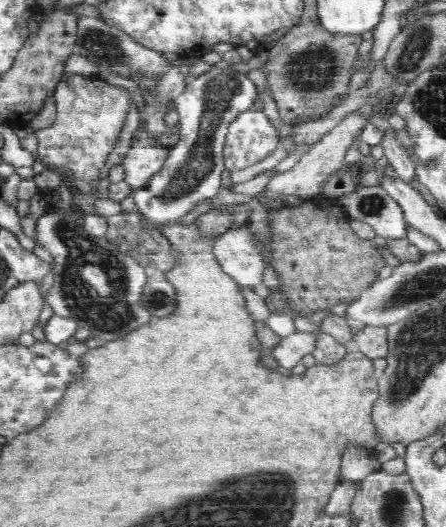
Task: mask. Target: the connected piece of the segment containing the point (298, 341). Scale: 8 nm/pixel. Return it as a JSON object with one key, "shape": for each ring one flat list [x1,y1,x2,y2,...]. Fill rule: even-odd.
{"shape":[[295,331,292,335,281,338,273,348,272,356,277,360,280,370,288,373,305,355,311,355,315,347,316,335]]}

